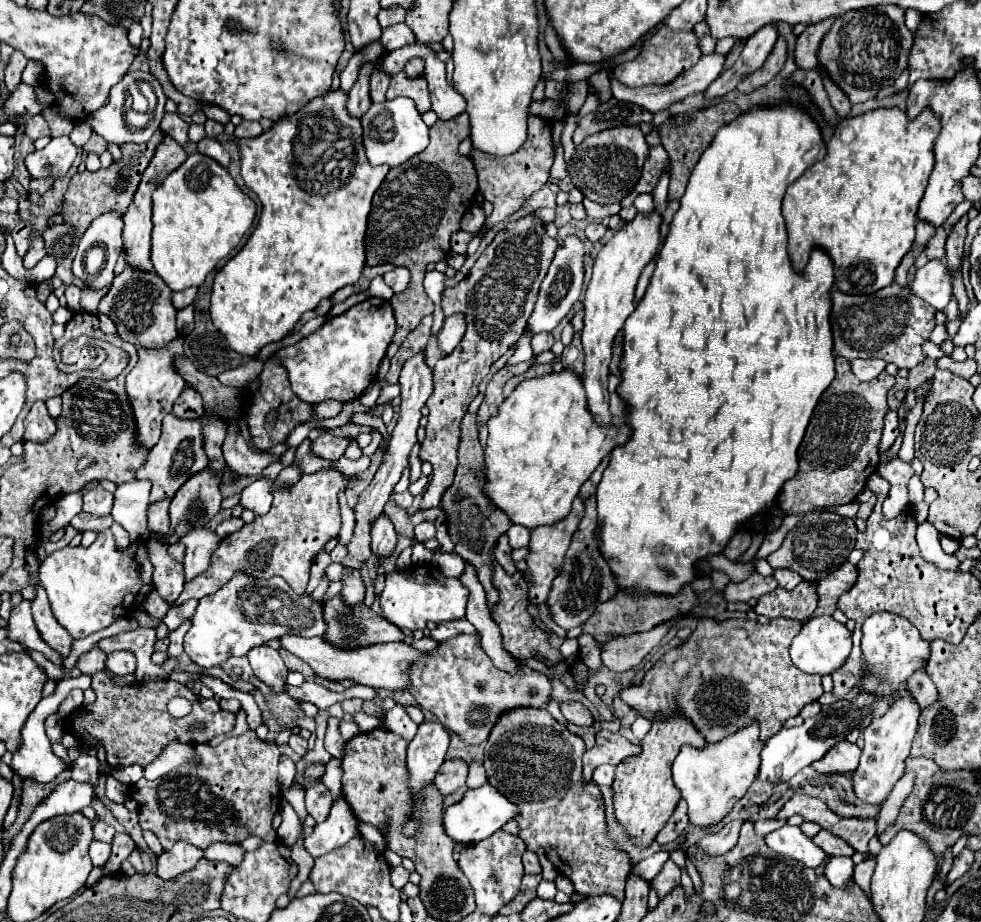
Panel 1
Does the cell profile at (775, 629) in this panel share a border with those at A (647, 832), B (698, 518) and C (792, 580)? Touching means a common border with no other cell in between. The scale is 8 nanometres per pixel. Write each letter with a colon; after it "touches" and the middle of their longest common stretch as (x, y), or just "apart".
A: touches (688, 720)
B: apart
C: apart

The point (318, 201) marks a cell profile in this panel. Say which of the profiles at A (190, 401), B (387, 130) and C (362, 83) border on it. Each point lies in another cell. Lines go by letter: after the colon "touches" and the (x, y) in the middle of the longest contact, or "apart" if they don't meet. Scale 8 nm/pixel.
A: apart
B: touches (364, 148)
C: touches (347, 107)

